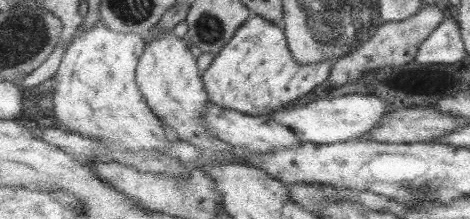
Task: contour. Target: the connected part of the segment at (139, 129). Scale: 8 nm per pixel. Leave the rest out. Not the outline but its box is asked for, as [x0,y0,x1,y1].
[52,20,189,177]

